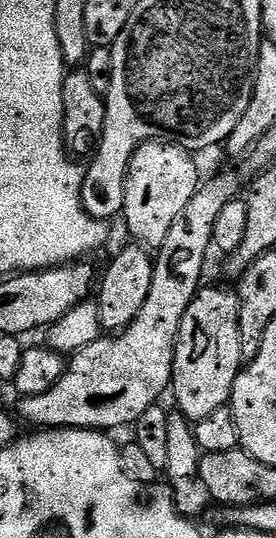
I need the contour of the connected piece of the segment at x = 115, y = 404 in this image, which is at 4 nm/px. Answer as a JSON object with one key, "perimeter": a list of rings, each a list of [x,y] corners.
{"perimeter":[[[221,174],[209,183],[198,185],[195,196],[191,196],[191,204],[183,208],[183,212],[171,224],[171,232],[167,232],[167,240],[156,251],[153,264],[153,283],[147,296],[147,304],[143,304],[139,316],[131,320],[126,330],[116,336],[102,336],[76,351],[68,359],[65,375],[51,388],[51,392],[42,392],[40,396],[27,396],[18,401],[16,413],[21,413],[22,423],[30,422],[33,428],[72,428],[75,430],[100,430],[114,432],[120,426],[132,427],[147,412],[147,408],[158,405],[162,401],[161,393],[170,389],[173,381],[173,361],[179,328],[183,324],[183,316],[187,308],[197,299],[197,291],[202,289],[201,277],[205,274],[205,257],[213,246],[213,225],[223,212],[228,202],[234,201],[241,190],[241,178],[237,174]]]}

